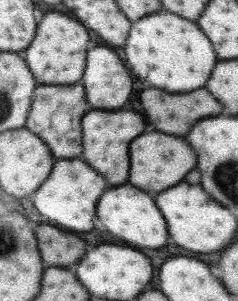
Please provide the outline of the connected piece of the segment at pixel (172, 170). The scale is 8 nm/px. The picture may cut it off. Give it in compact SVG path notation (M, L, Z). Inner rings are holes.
M159 131L143 133L129 143L129 183L133 187L143 189L145 193L159 193L179 181L183 181L185 173L195 167L195 153L189 145L179 139Z

